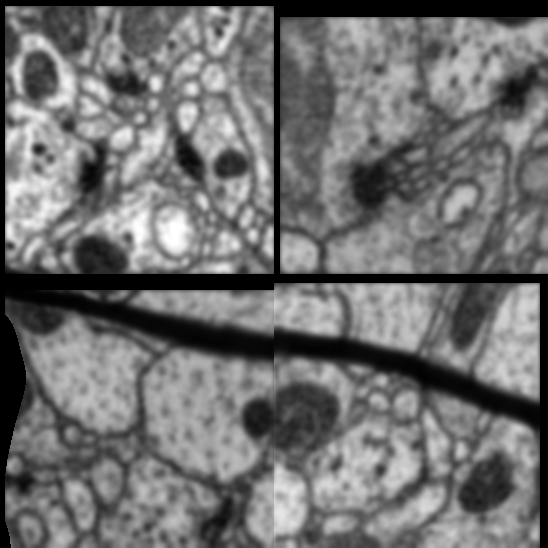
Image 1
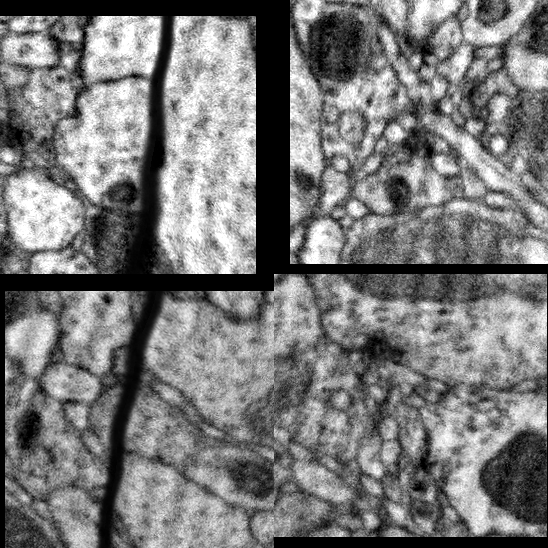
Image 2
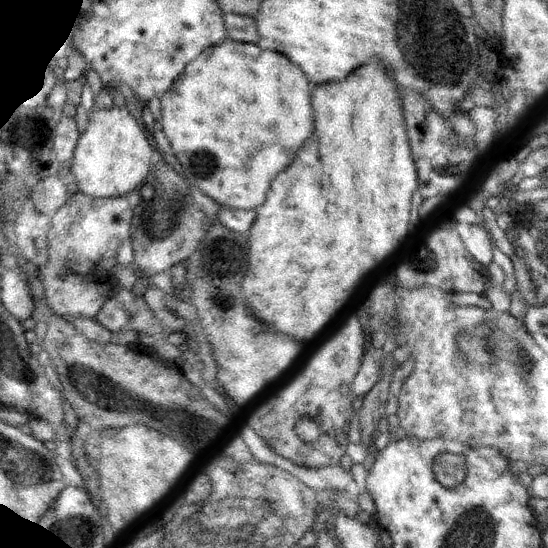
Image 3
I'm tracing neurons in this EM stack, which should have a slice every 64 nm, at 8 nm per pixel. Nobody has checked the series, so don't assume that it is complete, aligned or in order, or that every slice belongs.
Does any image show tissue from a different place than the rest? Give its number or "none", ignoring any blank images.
none

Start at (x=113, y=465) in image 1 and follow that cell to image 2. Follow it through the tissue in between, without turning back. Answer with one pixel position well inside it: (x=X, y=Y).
(x=40, y=50)

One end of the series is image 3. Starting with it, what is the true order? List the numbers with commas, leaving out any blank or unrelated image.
3, 1, 2

